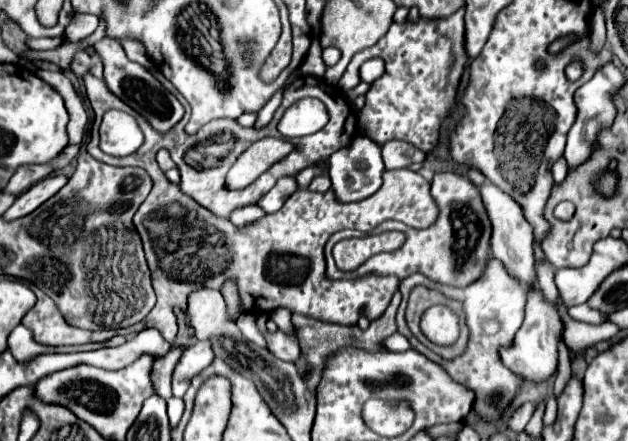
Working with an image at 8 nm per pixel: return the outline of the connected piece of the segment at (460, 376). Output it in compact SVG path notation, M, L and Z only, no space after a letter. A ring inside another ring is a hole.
M490 260L488 262L488 268L486 272L482 274L482 278L478 278L474 284L466 286L466 288L446 288L446 286L438 286L434 284L432 280L428 282L422 274L414 274L414 276L408 276L402 284L400 284L400 292L402 292L402 304L398 308L398 314L396 314L396 322L398 322L398 332L404 334L412 348L426 354L430 360L442 364L446 368L446 372L450 372L450 376L454 376L454 380L458 380L460 384L466 384L466 386L472 386L474 392L476 392L476 400L474 400L474 408L490 418L490 420L496 420L500 416L500 410L504 406L510 404L510 400L516 396L518 392L518 386L524 382L522 378L514 376L498 358L498 348L504 346L504 344L510 344L510 340L514 338L516 330L522 326L522 320L524 320L524 308L526 308L526 292L524 288L506 272L506 268L502 266L502 262L498 260ZM414 286L426 286L426 288L438 288L444 296L452 298L452 300L460 300L462 302L462 310L464 310L464 316L466 316L466 324L468 324L468 330L470 330L470 340L468 340L468 346L464 350L462 356L456 356L452 360L444 360L442 356L438 356L436 352L432 352L430 348L426 348L408 328L406 324L405 312L406 304L408 304L408 296L412 292Z

